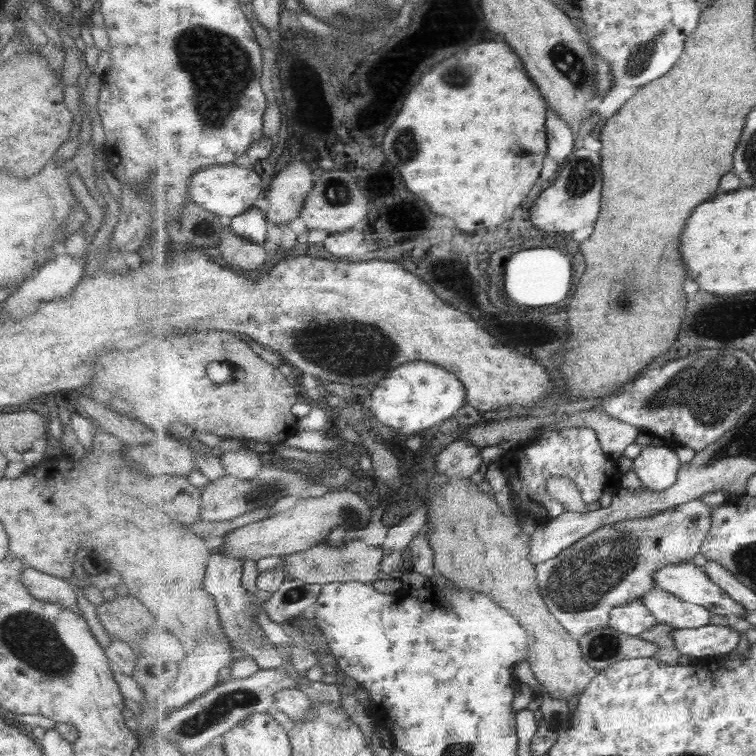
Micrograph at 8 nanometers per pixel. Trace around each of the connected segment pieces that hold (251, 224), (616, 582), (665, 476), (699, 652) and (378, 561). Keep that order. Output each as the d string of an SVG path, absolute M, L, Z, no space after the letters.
M258 205L235 219L228 220L235 235L247 241L263 245L267 240L267 216L265 206Z
M697 499L671 508L655 516L625 520L578 540L555 558L536 566L538 583L546 605L558 617L558 621L576 638L583 637L597 628L610 624L610 614L615 607L642 600L642 596L657 588L654 572L668 564L689 561L700 553L702 544L710 534L713 523L712 507Z
M663 444L649 445L633 460L632 470L647 490L661 492L678 483L678 475L683 465L670 447Z
M708 624L701 628L673 629L672 637L682 654L701 660L707 657L726 655L728 652L735 650L739 646L739 642L741 642L741 633L731 630L729 625Z
M353 537L343 546L327 546L323 543L306 551L283 555L281 560L289 580L297 579L306 584L321 585L355 581L372 586L374 582L381 582L380 568L383 562L387 562L386 558L385 551L379 546L365 544L363 540Z

